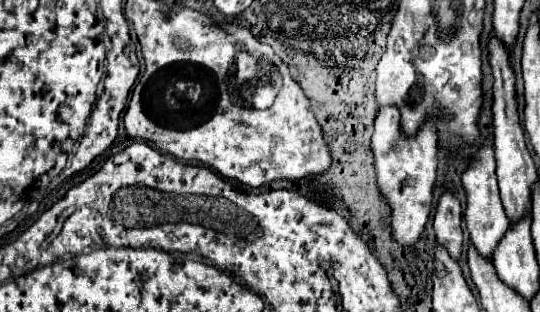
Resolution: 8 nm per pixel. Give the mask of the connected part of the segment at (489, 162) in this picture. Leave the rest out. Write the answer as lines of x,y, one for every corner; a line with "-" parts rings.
491,139
485,141
483,147
479,147
473,163
469,165
469,169
463,173
461,177
463,187
467,191
467,211
465,211
465,223
471,235
471,243
473,247
479,251
481,257
491,259
495,253
495,247
499,245
499,241
503,239
503,235
509,229
509,221
507,215
503,211
501,205
501,197
499,197
499,189
497,189
497,175
495,175
495,157
493,157
493,143

